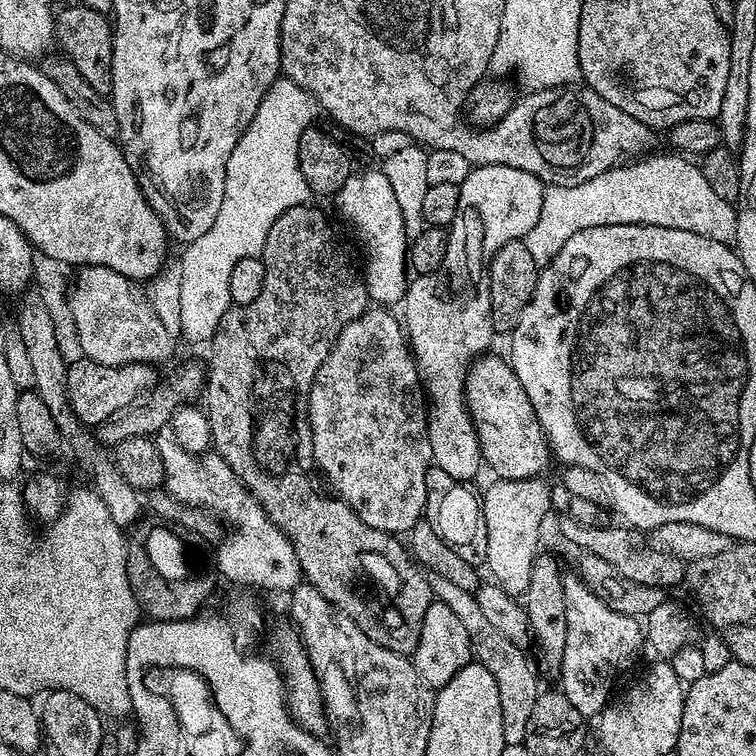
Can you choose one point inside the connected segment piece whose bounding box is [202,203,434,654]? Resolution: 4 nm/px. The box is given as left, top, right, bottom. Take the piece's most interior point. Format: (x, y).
(265, 355)

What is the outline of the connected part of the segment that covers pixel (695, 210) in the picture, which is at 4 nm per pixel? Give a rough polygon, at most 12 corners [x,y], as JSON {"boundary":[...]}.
{"boundary":[[652,154],[544,189],[538,266],[578,230],[649,224],[735,245],[699,163]]}

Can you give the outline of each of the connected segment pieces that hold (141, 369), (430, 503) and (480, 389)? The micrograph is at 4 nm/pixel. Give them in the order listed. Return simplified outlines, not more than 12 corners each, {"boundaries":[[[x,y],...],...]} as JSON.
{"boundaries":[[[69,363],[67,394],[92,428],[155,387],[155,369]],[[435,466],[423,519],[465,562],[485,563],[486,522],[471,483]],[[476,357],[464,400],[493,477],[550,461],[538,414],[505,357]]]}

